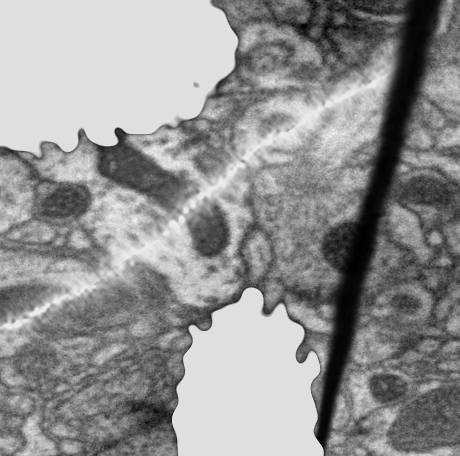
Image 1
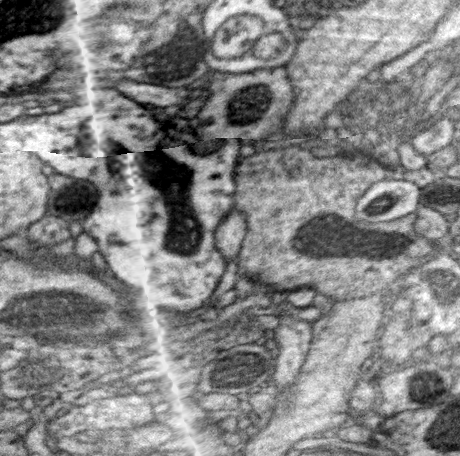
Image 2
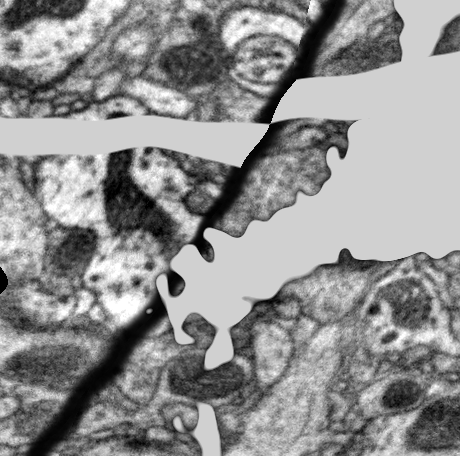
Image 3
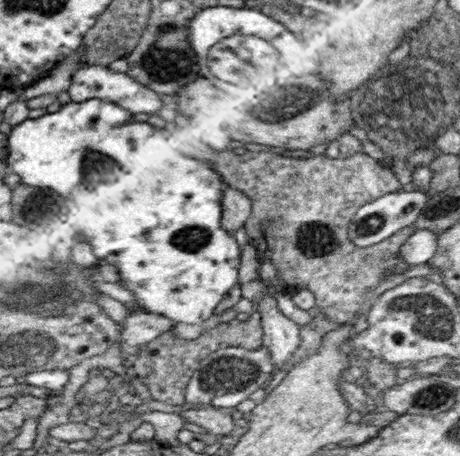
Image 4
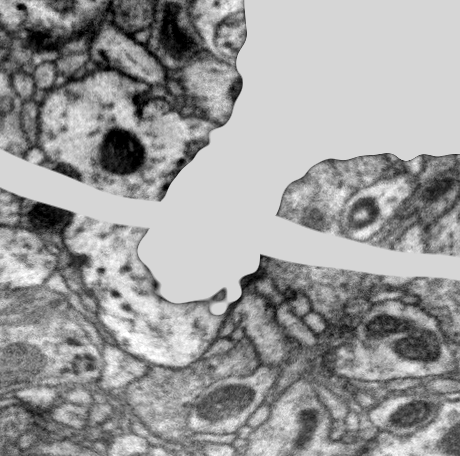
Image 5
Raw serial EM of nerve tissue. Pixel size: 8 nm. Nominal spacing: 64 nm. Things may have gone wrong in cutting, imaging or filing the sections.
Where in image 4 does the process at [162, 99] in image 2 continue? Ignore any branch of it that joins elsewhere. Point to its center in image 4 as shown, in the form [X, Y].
[88, 82]

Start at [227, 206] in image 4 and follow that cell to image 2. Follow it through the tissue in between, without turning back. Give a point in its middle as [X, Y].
[230, 239]

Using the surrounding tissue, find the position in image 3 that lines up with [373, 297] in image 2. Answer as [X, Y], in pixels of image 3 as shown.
[347, 315]

